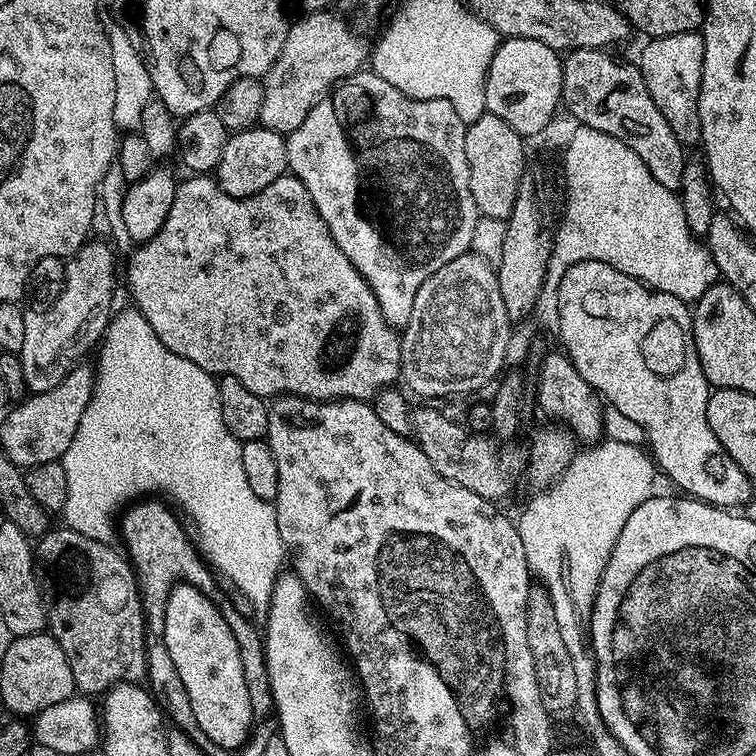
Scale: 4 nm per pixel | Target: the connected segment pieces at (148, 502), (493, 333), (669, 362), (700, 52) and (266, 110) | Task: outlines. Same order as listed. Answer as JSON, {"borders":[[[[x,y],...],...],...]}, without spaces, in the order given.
{"borders":[[[[144,498],[133,503],[119,517],[118,532],[122,540],[124,536],[125,549],[123,548],[123,551],[132,565],[132,571],[136,573],[136,582],[140,586],[140,599],[144,601],[146,658],[148,659],[146,684],[160,704],[168,700],[168,704],[172,704],[172,712],[176,712],[176,700],[180,700],[180,688],[164,688],[164,655],[168,653],[164,637],[164,623],[168,595],[172,593],[177,582],[192,584],[199,592],[206,594],[206,590],[202,590],[204,586],[198,585],[198,582],[208,582],[209,574],[210,582],[215,582],[218,576],[203,555],[194,560],[194,553],[198,551],[198,548],[193,537],[190,532],[190,537],[188,537],[187,530],[180,525],[181,517],[179,515],[176,517],[163,502],[165,503],[160,498]]],[[[471,250],[454,258],[454,262],[446,262],[442,270],[422,282],[414,298],[414,310],[410,310],[410,322],[402,329],[400,375],[403,383],[408,383],[407,391],[417,392],[420,396],[479,393],[480,389],[489,387],[501,375],[505,367],[506,346],[513,331],[514,321],[506,314],[506,306],[498,290],[495,267]]],[[[583,260],[574,266],[570,266],[570,270],[566,270],[566,274],[560,283],[560,289],[554,294],[554,311],[558,317],[560,340],[564,343],[562,351],[564,355],[570,358],[574,370],[578,370],[578,374],[582,374],[582,378],[586,378],[590,387],[603,397],[609,405],[612,403],[616,407],[618,415],[625,416],[630,423],[637,424],[644,431],[644,436],[648,439],[649,444],[647,444],[647,447],[650,449],[653,461],[658,465],[659,471],[663,475],[665,472],[680,487],[677,489],[681,493],[687,494],[694,500],[703,500],[705,504],[714,504],[717,508],[729,510],[739,509],[739,504],[744,504],[751,498],[752,488],[754,488],[753,481],[749,480],[748,475],[741,470],[738,462],[734,462],[734,458],[730,458],[730,454],[726,454],[726,450],[722,450],[722,442],[718,442],[718,438],[714,438],[714,430],[710,430],[708,425],[706,406],[710,395],[710,385],[704,377],[702,362],[698,358],[698,350],[692,333],[692,312],[685,301],[674,298],[665,292],[656,292],[649,288],[647,284],[641,284],[640,281],[622,274],[622,270],[614,270],[614,266],[610,266],[606,262]]],[[[699,31],[683,32],[682,34],[670,34],[658,36],[647,41],[648,45],[640,52],[638,67],[642,78],[646,82],[646,90],[650,90],[650,98],[654,98],[654,106],[662,110],[662,118],[674,130],[674,138],[685,146],[700,144],[702,134],[702,118],[698,114],[698,98],[702,86],[702,62],[704,61],[704,37]]],[[[325,10],[322,12],[310,12],[301,15],[301,20],[291,25],[288,36],[283,40],[282,50],[276,53],[276,61],[268,69],[263,77],[264,97],[262,98],[262,114],[260,124],[263,127],[274,130],[281,134],[287,134],[298,130],[302,122],[306,122],[306,114],[318,101],[331,93],[337,83],[353,76],[355,72],[361,71],[369,59],[369,49],[364,49],[360,36],[340,16],[335,16],[335,11]]]]}

